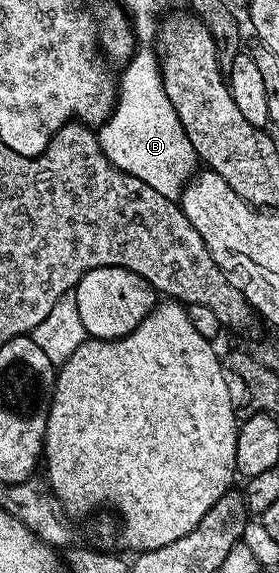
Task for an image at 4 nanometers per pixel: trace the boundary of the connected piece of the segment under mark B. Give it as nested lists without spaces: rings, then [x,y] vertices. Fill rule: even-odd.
[[[138,41],[124,66],[125,71],[119,74],[116,112],[96,131],[101,151],[115,168],[143,180],[143,184],[151,184],[151,188],[163,196],[180,199],[182,190],[198,169],[199,159],[165,91],[154,43],[152,46],[149,42]]]

